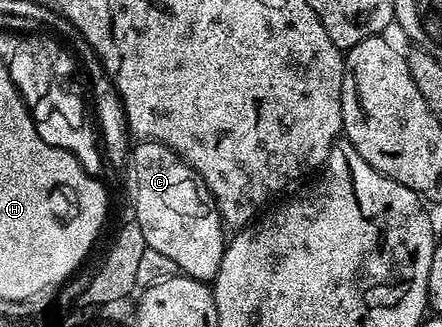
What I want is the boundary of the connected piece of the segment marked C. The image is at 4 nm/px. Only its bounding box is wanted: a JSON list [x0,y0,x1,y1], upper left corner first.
[133,141,228,283]

